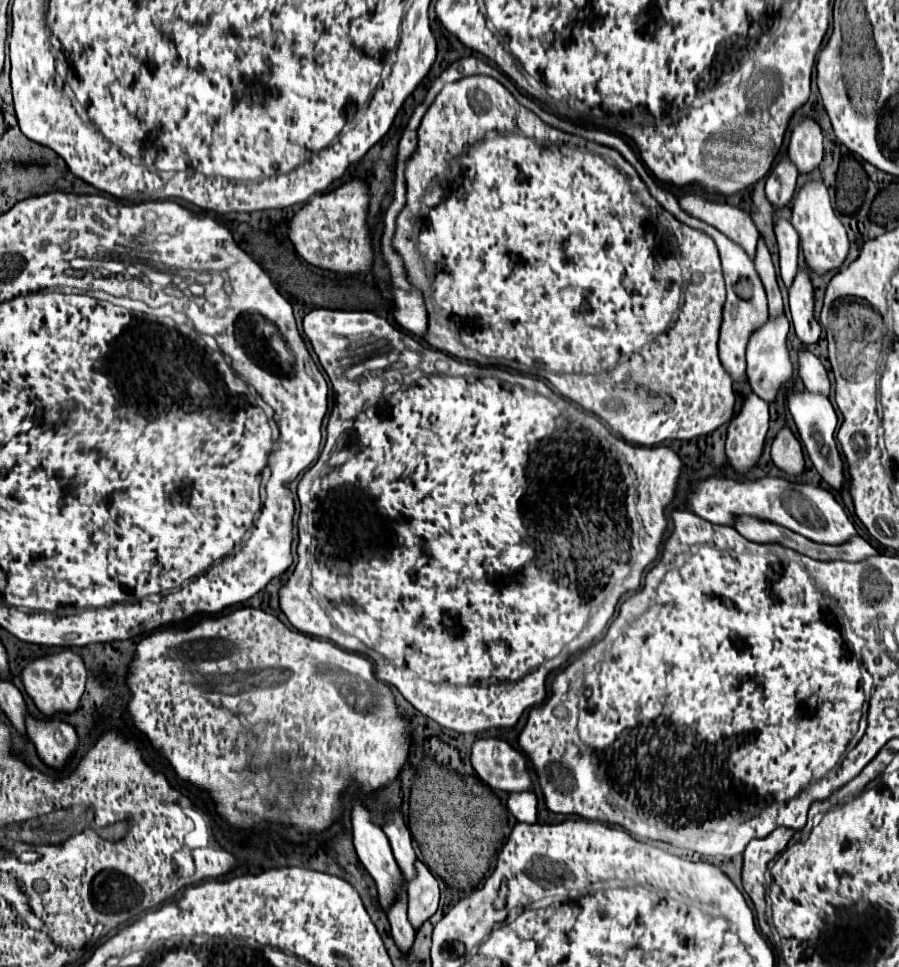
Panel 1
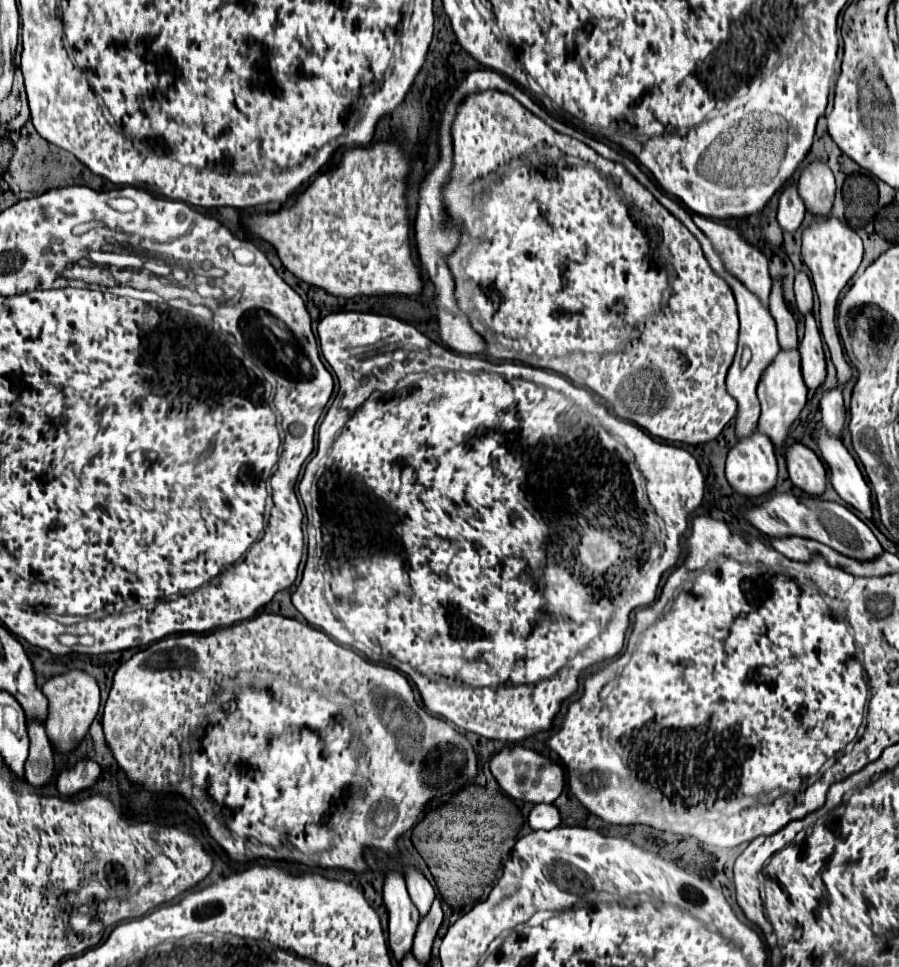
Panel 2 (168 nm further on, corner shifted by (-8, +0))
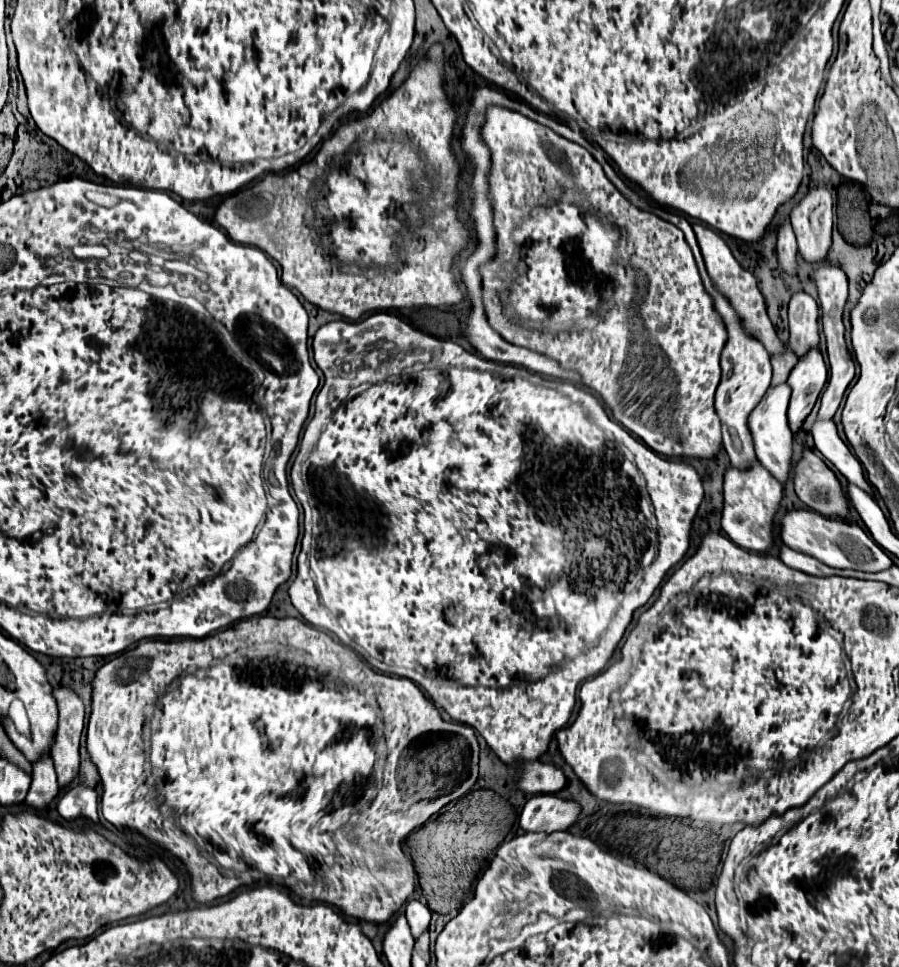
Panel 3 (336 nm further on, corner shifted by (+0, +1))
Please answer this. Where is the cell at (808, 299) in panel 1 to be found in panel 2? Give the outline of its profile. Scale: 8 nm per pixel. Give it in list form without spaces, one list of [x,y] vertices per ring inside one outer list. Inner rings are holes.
[[[806,314],[806,332],[798,346],[802,356],[802,376],[808,386],[808,396],[814,394],[814,390],[824,382],[826,376],[826,362],[824,362],[824,350],[822,350],[822,336],[816,326],[816,320],[812,314]]]

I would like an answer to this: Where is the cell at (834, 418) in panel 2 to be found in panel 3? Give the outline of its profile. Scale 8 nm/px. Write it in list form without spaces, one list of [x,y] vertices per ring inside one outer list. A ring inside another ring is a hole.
[[[816,421],[812,427],[812,435],[814,435],[814,445],[816,449],[848,479],[848,483],[860,487],[862,491],[866,491],[870,497],[874,497],[874,489],[872,485],[866,481],[864,477],[864,469],[862,463],[856,459],[856,455],[848,449],[848,445],[838,437],[836,433],[836,425],[834,421]]]

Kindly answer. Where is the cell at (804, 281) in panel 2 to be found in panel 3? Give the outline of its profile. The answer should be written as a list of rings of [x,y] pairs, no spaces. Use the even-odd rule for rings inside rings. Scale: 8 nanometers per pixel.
[[[794,293],[788,305],[788,323],[790,323],[790,339],[788,345],[796,357],[804,357],[810,349],[820,347],[820,331],[818,331],[820,309],[818,303],[808,293]]]

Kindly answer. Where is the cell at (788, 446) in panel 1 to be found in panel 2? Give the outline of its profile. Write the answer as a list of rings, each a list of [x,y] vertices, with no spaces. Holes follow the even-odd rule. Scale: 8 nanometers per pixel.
[[[796,442],[786,450],[786,466],[790,480],[806,494],[820,496],[826,488],[826,470],[822,460],[808,446]]]

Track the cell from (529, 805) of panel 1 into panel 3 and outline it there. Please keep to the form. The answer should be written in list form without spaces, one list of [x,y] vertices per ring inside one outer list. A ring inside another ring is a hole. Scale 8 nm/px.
[[[534,795],[526,801],[520,813],[520,827],[524,831],[566,831],[580,815],[580,805],[576,801],[566,801],[556,795]]]

